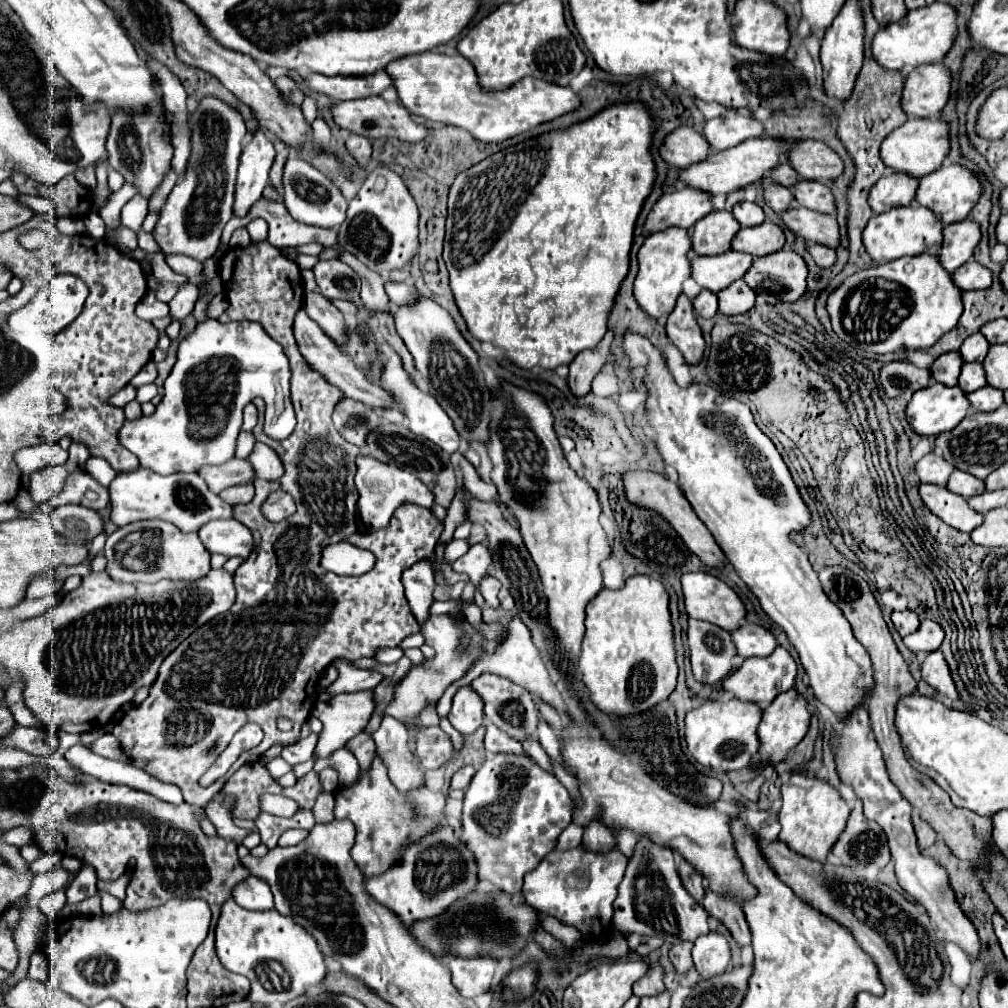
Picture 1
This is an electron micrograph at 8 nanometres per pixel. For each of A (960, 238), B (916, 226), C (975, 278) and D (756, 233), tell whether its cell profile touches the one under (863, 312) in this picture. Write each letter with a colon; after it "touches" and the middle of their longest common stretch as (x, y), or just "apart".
A: touches (942, 266)
B: touches (912, 257)
C: touches (955, 285)
D: apart

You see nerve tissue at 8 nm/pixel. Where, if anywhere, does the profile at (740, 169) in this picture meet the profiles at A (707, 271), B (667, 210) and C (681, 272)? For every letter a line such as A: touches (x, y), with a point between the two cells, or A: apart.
A: apart
B: touches (697, 189)
C: apart

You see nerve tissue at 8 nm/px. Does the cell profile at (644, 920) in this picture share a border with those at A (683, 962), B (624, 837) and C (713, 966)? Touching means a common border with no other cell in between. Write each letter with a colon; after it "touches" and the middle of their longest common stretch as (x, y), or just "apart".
A: touches (682, 941)
B: touches (634, 850)
C: touches (702, 934)

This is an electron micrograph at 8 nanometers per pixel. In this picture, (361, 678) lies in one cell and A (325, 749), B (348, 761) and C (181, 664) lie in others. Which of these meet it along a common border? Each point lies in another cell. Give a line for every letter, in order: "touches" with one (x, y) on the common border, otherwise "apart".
A: touches (352, 692)
B: apart
C: touches (342, 657)

